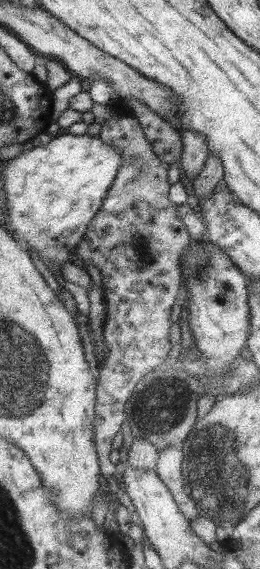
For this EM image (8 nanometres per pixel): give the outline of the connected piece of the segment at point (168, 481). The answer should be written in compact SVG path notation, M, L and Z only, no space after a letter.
M181 444L174 446L166 446L157 452L153 470L157 473L159 480L165 484L166 489L172 493L173 499L177 503L177 507L188 520L198 517L194 501L191 496L184 491L184 480L182 477L181 463L183 453Z

